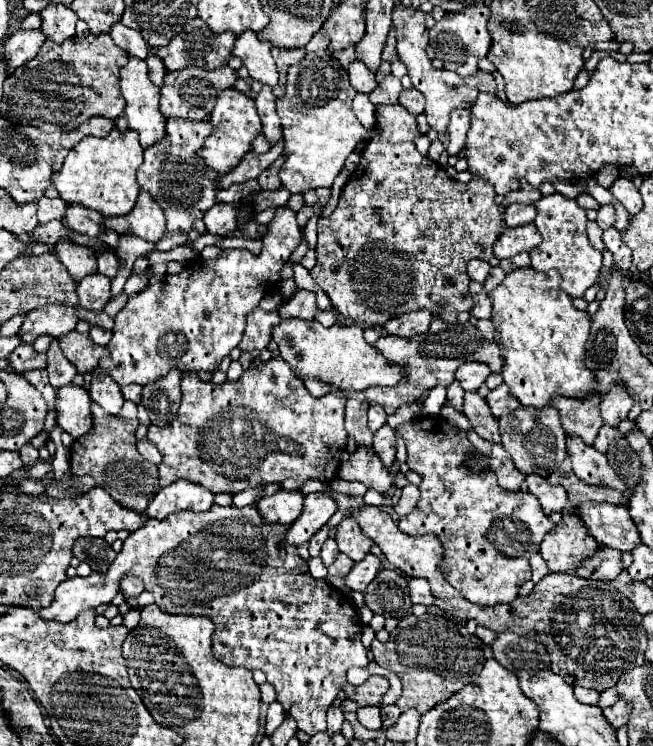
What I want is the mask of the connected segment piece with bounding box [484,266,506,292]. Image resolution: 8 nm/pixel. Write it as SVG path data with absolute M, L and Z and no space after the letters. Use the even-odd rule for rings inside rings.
M500 266L492 268L492 270L490 270L490 276L488 276L488 278L486 278L486 282L484 282L486 292L492 292L492 290L494 290L502 280L504 280L504 276L506 276L506 274L504 274L504 270L502 270Z

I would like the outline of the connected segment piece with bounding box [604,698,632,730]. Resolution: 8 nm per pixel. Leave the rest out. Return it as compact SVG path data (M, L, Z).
M620 698L614 706L610 706L610 708L604 710L604 716L608 718L608 722L610 722L616 730L628 722L630 714L632 714L632 710L630 710L630 706L628 706L622 698Z

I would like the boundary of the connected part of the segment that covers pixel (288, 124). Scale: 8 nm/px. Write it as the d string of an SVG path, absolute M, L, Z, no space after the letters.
M326 50L310 52L306 62L290 66L286 96L276 104L276 112L282 120L286 154L280 168L280 180L286 190L296 194L316 190L320 186L332 186L344 166L346 156L356 148L358 140L364 140L368 132L352 112L354 96L356 90L348 80L348 72Z

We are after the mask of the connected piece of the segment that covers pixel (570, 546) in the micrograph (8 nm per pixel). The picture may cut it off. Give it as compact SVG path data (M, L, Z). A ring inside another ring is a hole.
M568 508L562 514L564 522L548 532L540 544L540 554L546 560L550 572L572 572L572 566L576 566L580 558L594 554L598 546L582 526L580 518L576 518L576 508Z

